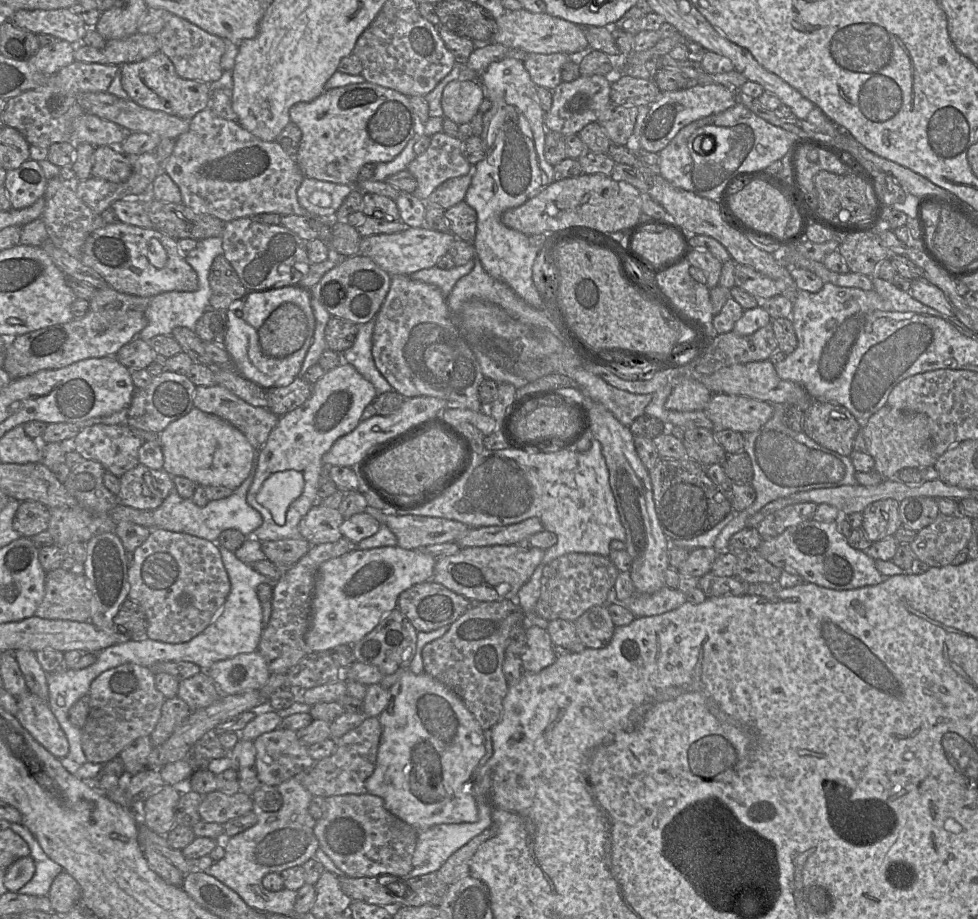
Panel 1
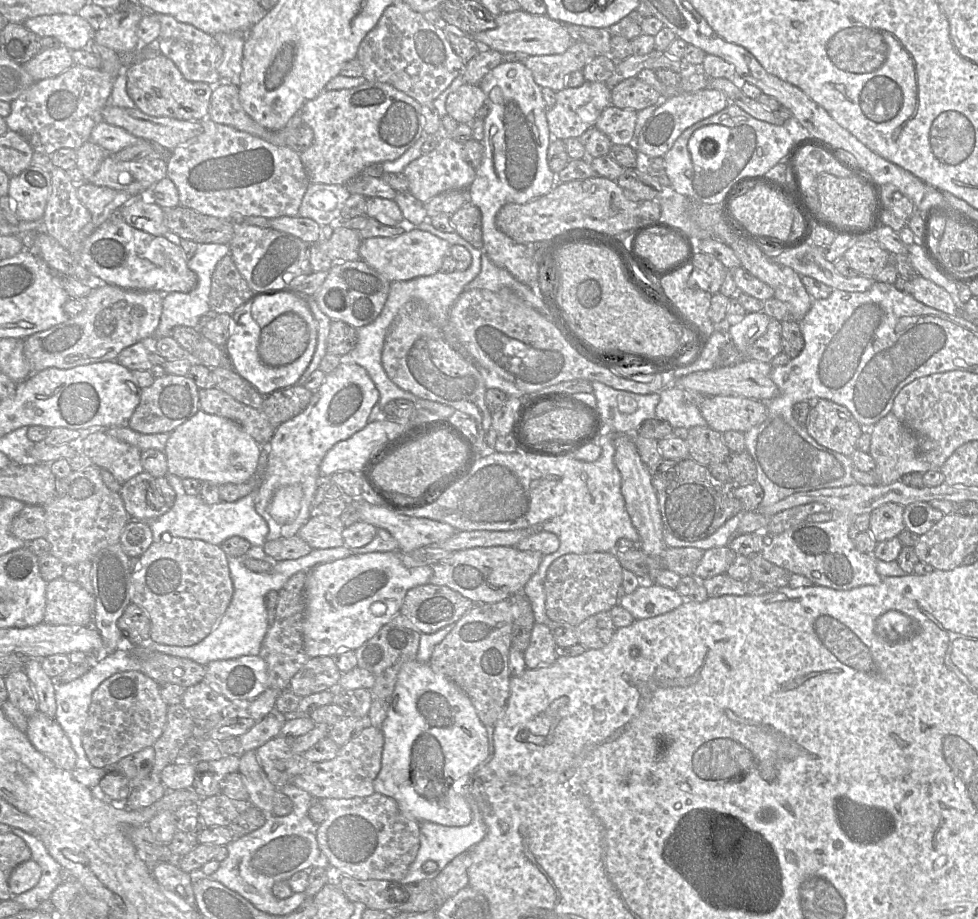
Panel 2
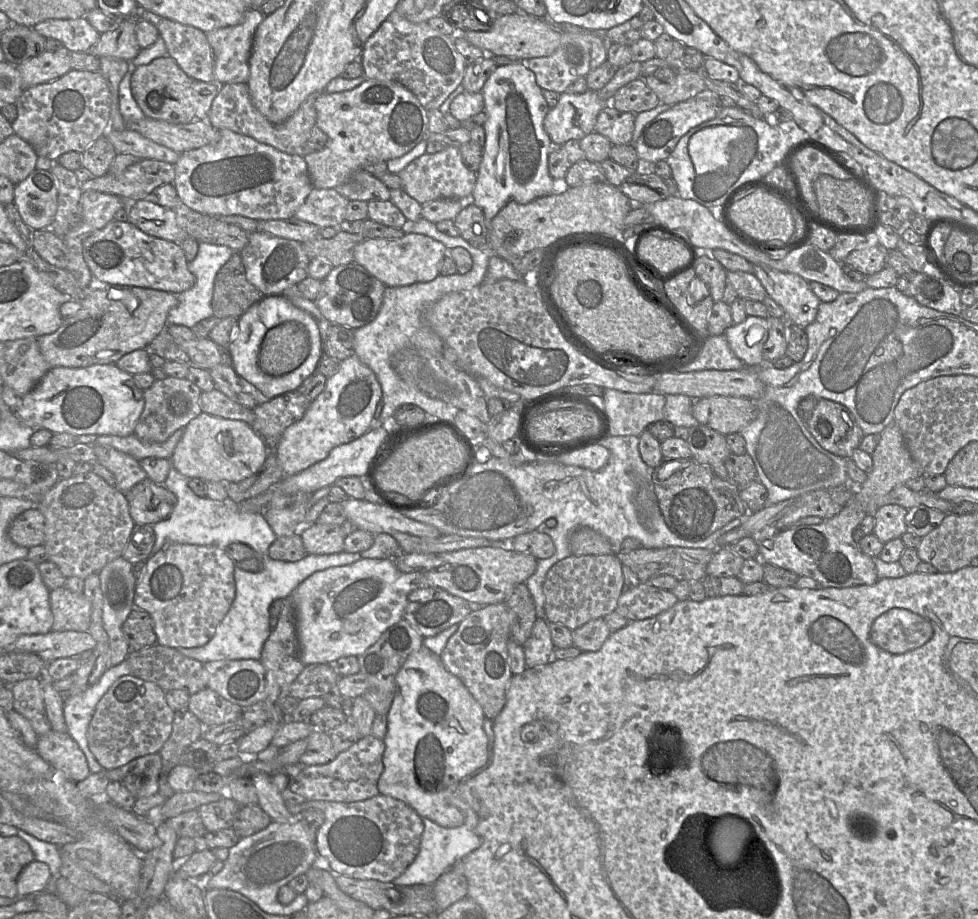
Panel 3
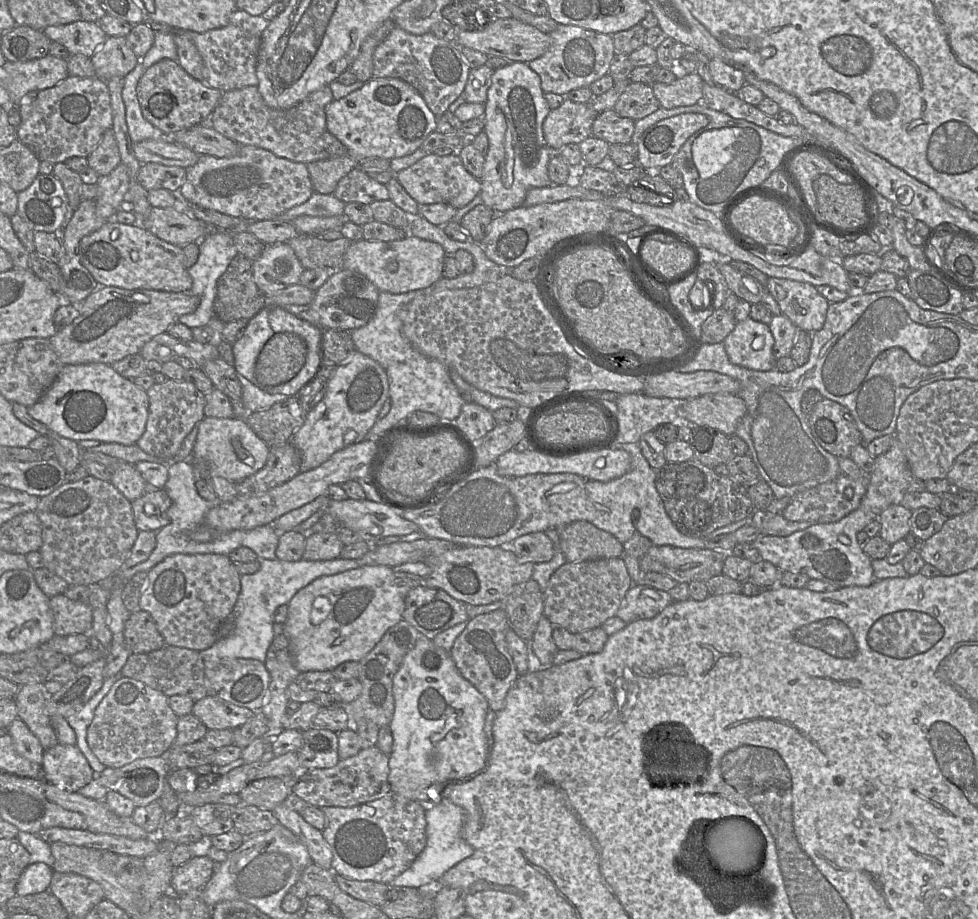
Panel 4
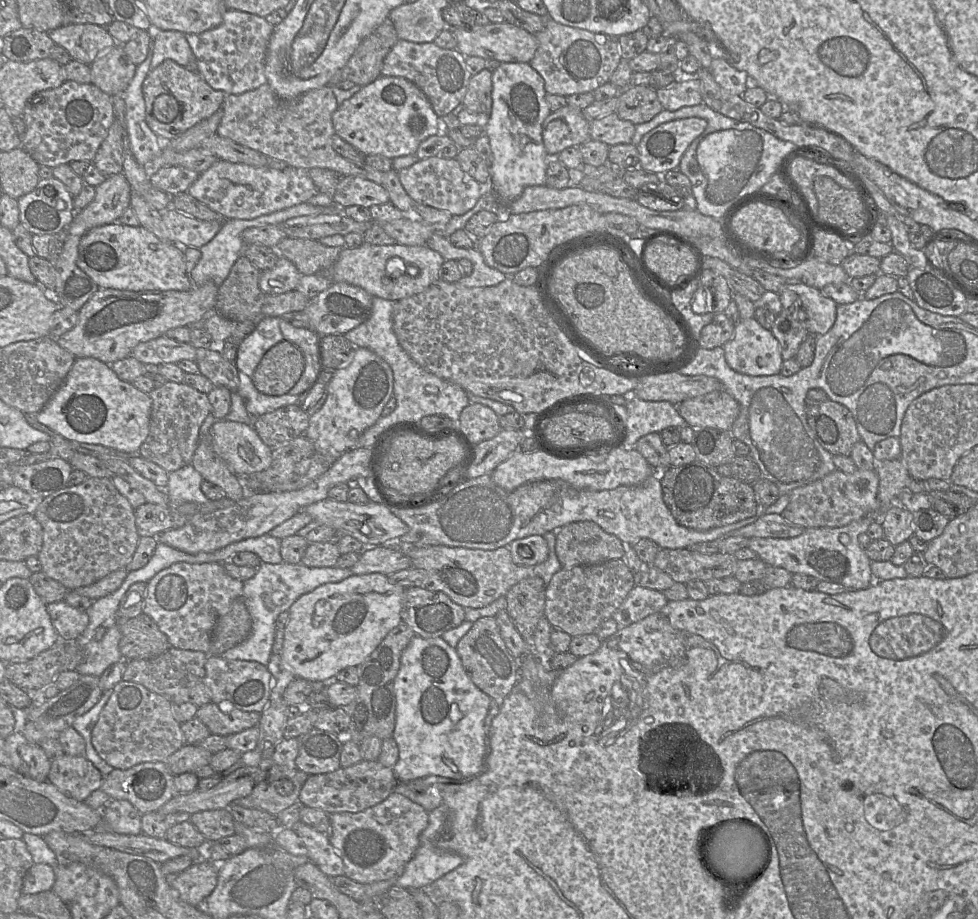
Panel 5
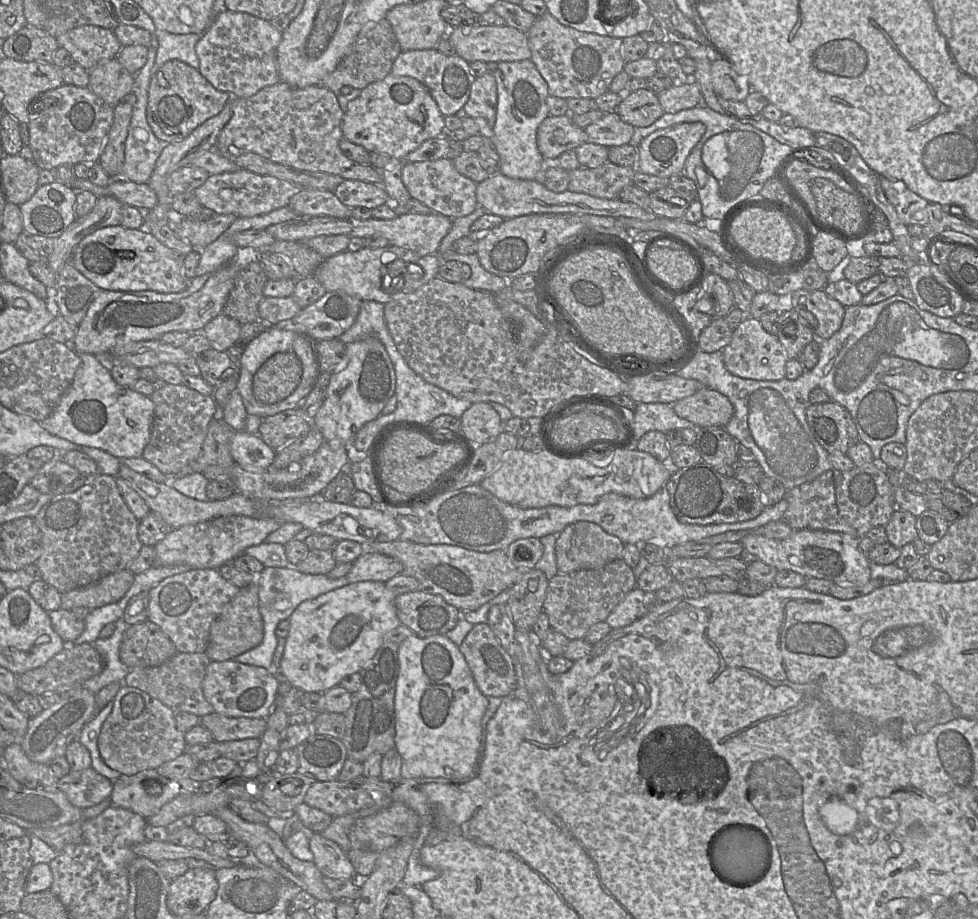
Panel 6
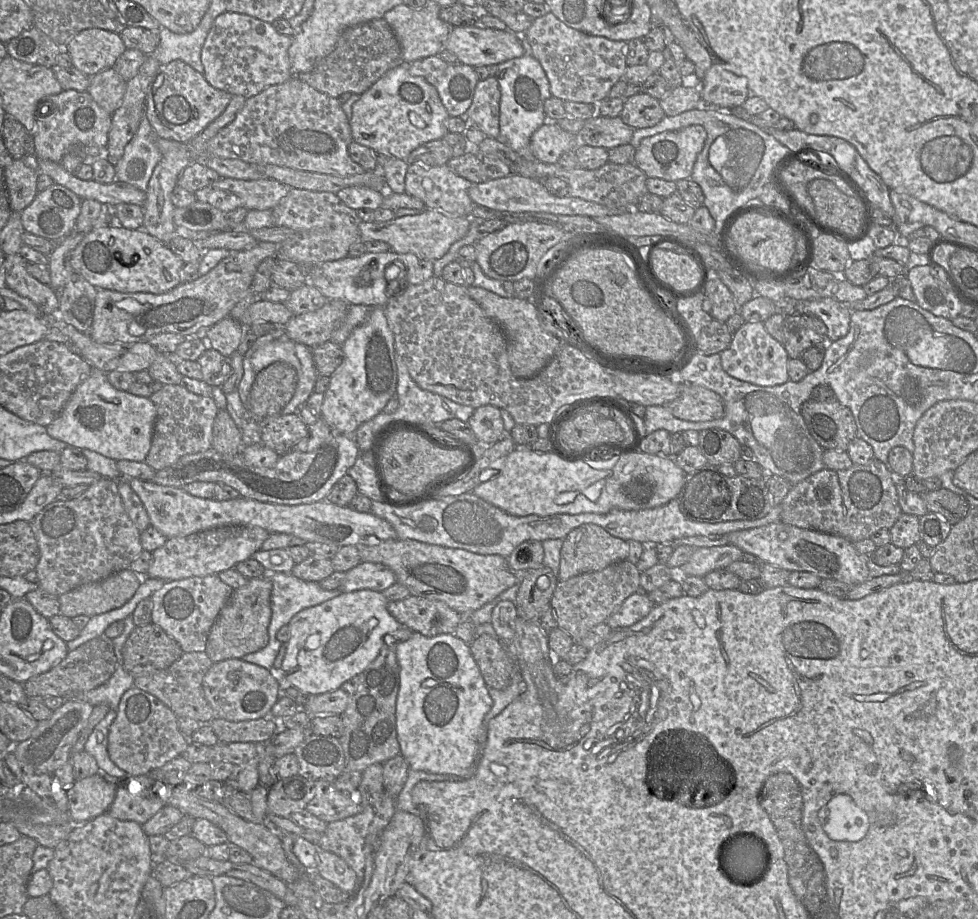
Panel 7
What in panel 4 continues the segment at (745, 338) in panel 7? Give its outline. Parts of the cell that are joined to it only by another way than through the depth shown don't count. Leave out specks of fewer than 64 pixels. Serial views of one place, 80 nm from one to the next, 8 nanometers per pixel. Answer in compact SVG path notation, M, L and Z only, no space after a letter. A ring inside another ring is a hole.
M748 317L736 323L723 344L729 360L735 365L756 371L775 369L774 338L767 324Z

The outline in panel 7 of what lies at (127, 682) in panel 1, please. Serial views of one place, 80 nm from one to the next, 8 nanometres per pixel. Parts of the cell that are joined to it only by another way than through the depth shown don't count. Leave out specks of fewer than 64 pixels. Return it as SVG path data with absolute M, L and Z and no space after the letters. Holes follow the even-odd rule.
M132 687L126 690L107 735L110 760L128 776L148 775L183 753L189 744L179 730L177 716L153 695Z

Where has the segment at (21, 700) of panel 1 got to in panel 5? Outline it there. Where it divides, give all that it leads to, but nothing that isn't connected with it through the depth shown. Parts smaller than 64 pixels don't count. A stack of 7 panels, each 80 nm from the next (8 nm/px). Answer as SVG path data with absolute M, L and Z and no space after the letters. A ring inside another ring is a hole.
M64 754L51 761L47 781L66 796L84 802L93 791L101 788L103 778L85 756Z

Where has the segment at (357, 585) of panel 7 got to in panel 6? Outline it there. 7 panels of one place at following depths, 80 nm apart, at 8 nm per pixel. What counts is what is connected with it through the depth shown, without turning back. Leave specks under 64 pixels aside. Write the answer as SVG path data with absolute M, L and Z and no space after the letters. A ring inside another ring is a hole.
M366 550L357 558L346 578L349 583L360 581L386 582L392 577L403 573L403 564L390 556Z

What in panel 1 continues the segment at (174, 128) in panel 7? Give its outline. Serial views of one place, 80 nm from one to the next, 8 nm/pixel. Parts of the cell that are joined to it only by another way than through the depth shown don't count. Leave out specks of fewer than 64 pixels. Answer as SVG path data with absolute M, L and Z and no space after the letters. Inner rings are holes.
M162 52L133 63L120 66L121 83L129 99L150 110L163 111L181 119L190 120L210 106L209 84L178 76L171 60Z

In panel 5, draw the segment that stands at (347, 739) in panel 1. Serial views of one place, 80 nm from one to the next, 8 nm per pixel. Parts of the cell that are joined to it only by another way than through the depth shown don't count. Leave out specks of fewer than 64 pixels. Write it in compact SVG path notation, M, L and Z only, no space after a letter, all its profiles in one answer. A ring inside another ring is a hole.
M362 760L346 768L339 767L333 772L309 775L301 788L299 802L329 815L360 812L387 799L394 792L397 782L392 768L382 765L379 760Z

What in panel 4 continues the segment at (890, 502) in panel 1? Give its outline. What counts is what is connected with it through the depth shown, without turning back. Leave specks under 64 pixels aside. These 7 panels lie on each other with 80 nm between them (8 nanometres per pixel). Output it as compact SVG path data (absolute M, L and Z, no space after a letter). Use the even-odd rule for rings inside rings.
M892 504L878 517L881 528L879 536L890 545L904 539L911 532L909 519L912 511L901 504Z

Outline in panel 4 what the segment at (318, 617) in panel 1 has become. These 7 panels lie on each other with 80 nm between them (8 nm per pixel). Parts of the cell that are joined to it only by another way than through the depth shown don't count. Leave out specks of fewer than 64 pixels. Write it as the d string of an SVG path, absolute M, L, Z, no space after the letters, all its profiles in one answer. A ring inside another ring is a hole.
M360 566L355 569L347 570L345 572L334 575L321 576L310 584L300 589L287 604L288 616L283 624L283 632L289 642L289 651L294 663L294 666L299 672L308 671L333 671L338 665L347 661L360 661L366 654L368 654L374 646L380 641L386 631L403 620L403 612L405 610L405 598L409 591L417 586L417 582L401 578L395 575L393 569L389 566Z

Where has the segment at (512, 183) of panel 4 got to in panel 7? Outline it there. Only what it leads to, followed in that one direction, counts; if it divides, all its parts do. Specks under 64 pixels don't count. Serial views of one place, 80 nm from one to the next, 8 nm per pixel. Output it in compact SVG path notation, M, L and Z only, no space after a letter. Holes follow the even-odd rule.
M525 33L520 35L525 54L518 58L513 58L498 64L496 74L500 88L499 103L499 132L503 141L517 154L526 160L535 160L530 152L530 139L532 134L547 120L544 113L544 101L552 96L550 85L545 71L537 59L531 55L531 47L525 38Z

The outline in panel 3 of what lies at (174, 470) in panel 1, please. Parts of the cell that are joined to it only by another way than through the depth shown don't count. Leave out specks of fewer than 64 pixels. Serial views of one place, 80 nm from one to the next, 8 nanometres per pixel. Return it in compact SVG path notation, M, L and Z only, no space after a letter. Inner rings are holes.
M202 412L184 428L183 436L169 460L178 472L188 478L233 483L240 482L254 475L264 464L269 450L261 436L246 422L225 419Z

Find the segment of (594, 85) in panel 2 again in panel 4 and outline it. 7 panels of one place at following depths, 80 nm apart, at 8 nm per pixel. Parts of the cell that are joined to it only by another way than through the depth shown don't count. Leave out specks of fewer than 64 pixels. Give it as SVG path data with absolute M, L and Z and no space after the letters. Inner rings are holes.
M564 97L562 104L551 109L543 121L546 143L554 152L570 143L579 144L592 135L597 115L589 102L578 103Z

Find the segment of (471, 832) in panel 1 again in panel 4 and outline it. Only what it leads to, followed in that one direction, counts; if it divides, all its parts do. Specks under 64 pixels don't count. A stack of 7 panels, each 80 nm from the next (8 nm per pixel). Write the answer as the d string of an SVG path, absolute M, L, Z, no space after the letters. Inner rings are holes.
M443 797L439 804L426 810L425 818L427 822L425 848L407 870L394 878L391 883L385 884L391 887L432 888L437 886L445 872L473 854L474 849L462 837L466 818L466 812L462 807Z

